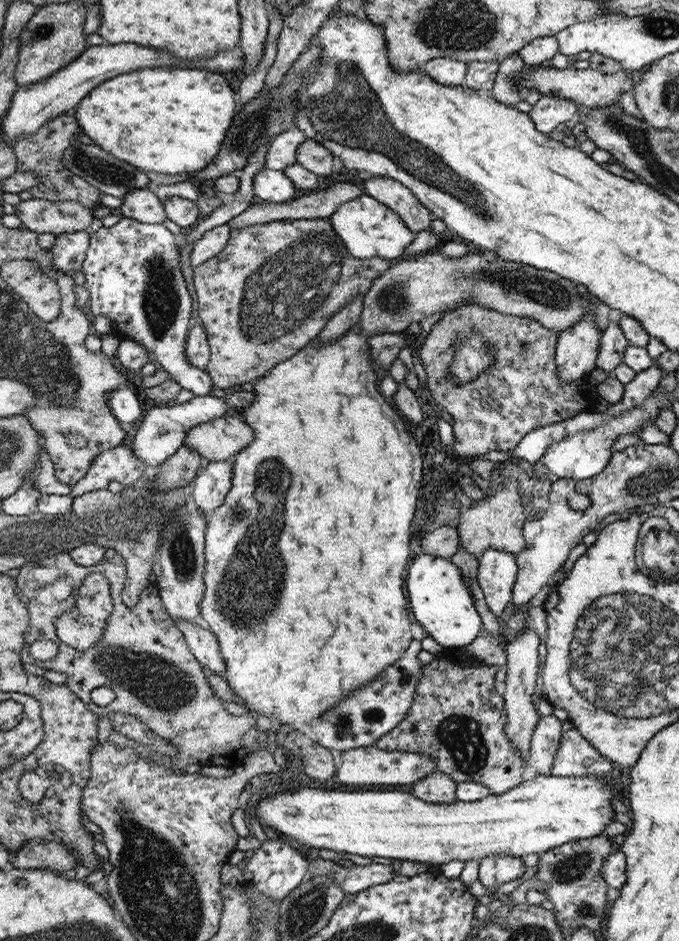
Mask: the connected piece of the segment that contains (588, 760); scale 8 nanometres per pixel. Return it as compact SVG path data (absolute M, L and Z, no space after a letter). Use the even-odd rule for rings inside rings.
M576 729L563 732L552 768L552 776L609 776L617 767Z

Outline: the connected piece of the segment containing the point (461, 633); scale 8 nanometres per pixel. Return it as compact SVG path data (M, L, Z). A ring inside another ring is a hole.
M422 554L408 568L407 598L417 622L445 649L468 646L483 629L483 622L474 608L470 588L464 584L456 564L443 557Z

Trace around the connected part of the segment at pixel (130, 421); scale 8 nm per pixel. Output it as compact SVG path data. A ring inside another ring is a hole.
M126 386L118 387L107 394L107 405L112 414L118 419L120 428L127 436L134 436L140 424L142 408L136 393Z

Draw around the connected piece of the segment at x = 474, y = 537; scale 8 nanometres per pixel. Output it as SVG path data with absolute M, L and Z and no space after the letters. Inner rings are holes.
M506 460L503 461L502 468L499 470L498 483L496 469L492 471L493 481L484 487L485 498L477 500L466 512L459 513L455 523L462 548L477 559L483 556L484 551L492 550L492 548L516 555L526 550L527 546L522 533L522 524L533 514L530 501L534 497L532 487L535 479L528 476L518 465Z

